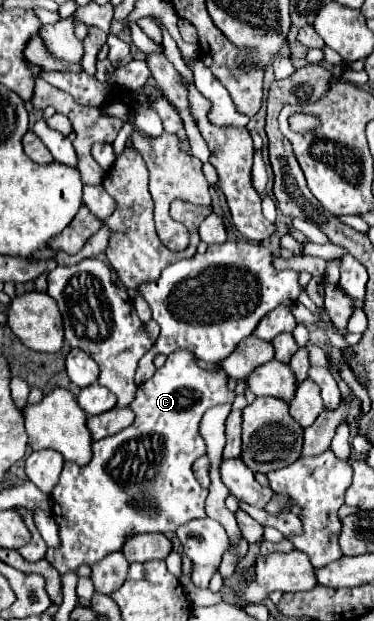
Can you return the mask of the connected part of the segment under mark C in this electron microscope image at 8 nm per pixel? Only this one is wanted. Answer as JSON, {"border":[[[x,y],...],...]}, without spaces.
{"border":[[[177,350],[177,352],[169,354],[169,356],[167,356],[167,362],[165,362],[161,368],[157,368],[155,374],[153,374],[147,382],[143,382],[143,384],[137,388],[135,400],[133,400],[131,406],[129,406],[129,408],[135,412],[135,422],[133,422],[129,428],[125,428],[125,430],[121,430],[121,432],[117,432],[117,434],[113,434],[113,436],[107,436],[107,438],[103,438],[103,440],[99,440],[99,442],[93,442],[93,460],[91,460],[87,466],[79,468],[79,466],[73,464],[73,462],[65,462],[63,472],[61,472],[61,478],[59,478],[59,484],[57,484],[57,486],[53,488],[53,492],[51,492],[51,502],[53,502],[53,508],[51,508],[51,510],[53,510],[53,518],[55,518],[57,526],[59,526],[61,544],[59,544],[57,548],[47,548],[47,560],[49,560],[61,574],[77,572],[77,568],[79,568],[81,564],[93,566],[95,562],[103,560],[107,554],[117,552],[119,548],[123,548],[125,540],[131,538],[131,536],[135,536],[135,534],[141,534],[141,532],[161,532],[161,534],[165,534],[165,532],[175,532],[177,526],[181,526],[181,524],[185,524],[185,522],[189,522],[189,520],[193,520],[193,518],[205,518],[205,498],[207,498],[207,490],[195,480],[191,466],[193,466],[193,462],[195,462],[197,458],[201,458],[201,456],[205,454],[205,450],[207,450],[207,448],[205,448],[205,442],[203,442],[203,438],[201,438],[201,434],[199,434],[199,422],[201,422],[203,414],[205,414],[209,408],[217,406],[217,404],[233,404],[233,400],[235,400],[235,392],[227,388],[227,380],[229,380],[229,378],[227,378],[227,374],[223,374],[221,368],[217,368],[217,370],[203,370],[201,366],[197,366],[193,354],[187,352],[187,350]]]}

